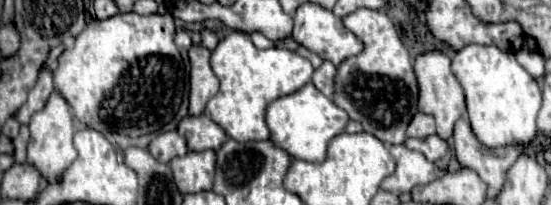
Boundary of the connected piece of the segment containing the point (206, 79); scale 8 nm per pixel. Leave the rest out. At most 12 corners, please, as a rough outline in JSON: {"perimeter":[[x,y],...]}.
{"perimeter":[[193,45],[189,113],[201,115],[219,91],[211,51]]}

